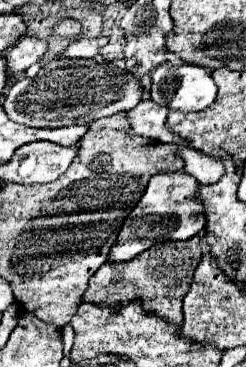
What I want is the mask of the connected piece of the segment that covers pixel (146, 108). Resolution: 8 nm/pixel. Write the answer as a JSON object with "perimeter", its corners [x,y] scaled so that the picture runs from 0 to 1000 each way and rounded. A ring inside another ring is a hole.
{"perimeter":[[[581,275],[565,281],[549,297],[533,297],[524,308],[524,330],[533,346],[557,368],[654,384],[654,390],[720,390],[744,401],[776,401],[776,384],[744,384],[744,373],[728,373],[720,362],[695,362],[695,351],[679,351],[679,313],[687,297],[663,286],[638,286],[630,275]]]}

